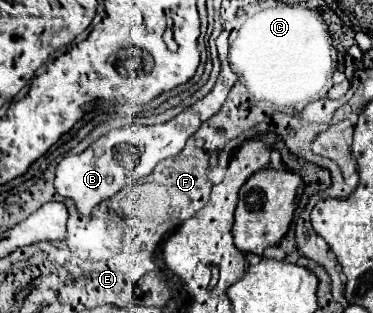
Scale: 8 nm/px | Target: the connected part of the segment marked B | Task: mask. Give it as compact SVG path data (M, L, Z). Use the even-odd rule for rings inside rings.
M220 32L216 38L220 62L222 62L222 72L220 78L214 86L214 90L196 106L190 106L176 118L164 122L164 124L154 124L154 126L126 126L120 130L110 130L106 136L98 138L88 150L84 150L78 156L66 156L58 168L56 168L56 178L54 186L56 192L64 198L70 198L76 204L76 210L90 218L94 206L98 206L102 200L112 198L118 194L124 186L132 186L136 180L148 176L154 166L170 156L176 156L184 150L186 140L206 122L210 120L216 112L220 112L230 88L236 82L236 74L230 70L228 64L228 32Z

